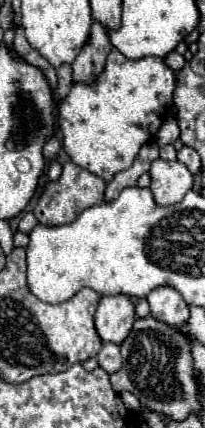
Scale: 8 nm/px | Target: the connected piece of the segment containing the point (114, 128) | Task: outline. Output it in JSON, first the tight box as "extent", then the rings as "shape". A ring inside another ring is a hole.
{"extent":[58,49,176,181],"shape":[[[112,49],[106,59],[106,69],[102,75],[98,75],[96,83],[92,85],[74,83],[68,97],[60,103],[58,123],[64,133],[64,151],[82,169],[102,177],[104,181],[112,181],[116,173],[128,169],[134,163],[140,147],[158,133],[162,125],[162,117],[172,105],[174,89],[176,89],[176,73],[164,63],[164,59],[144,57],[132,61],[124,57],[118,49]]]}

